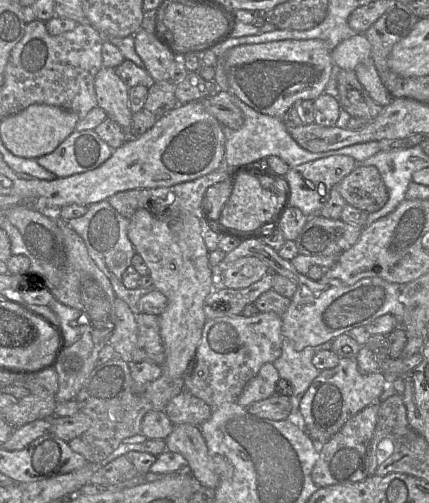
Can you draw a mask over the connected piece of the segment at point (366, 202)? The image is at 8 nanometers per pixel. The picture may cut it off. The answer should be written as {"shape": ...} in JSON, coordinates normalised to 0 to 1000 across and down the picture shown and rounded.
{"shape":[[[832,326],[821,342],[786,366],[786,376],[809,406],[858,423],[888,416],[907,392],[874,330]]]}

